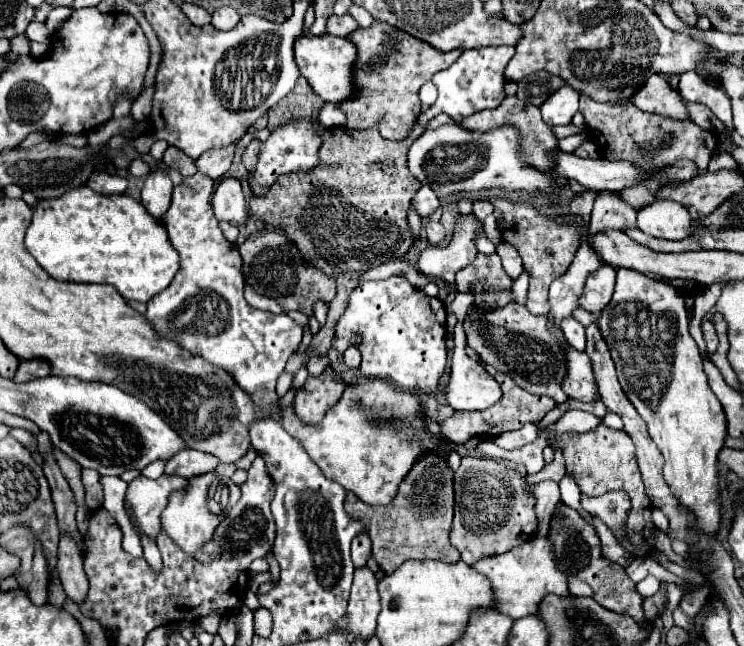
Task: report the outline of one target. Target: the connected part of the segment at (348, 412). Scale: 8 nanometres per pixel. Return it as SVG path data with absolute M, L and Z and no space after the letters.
M378 378L367 379L364 384L349 385L342 395L342 400L326 414L320 424L302 424L292 408L282 410L282 424L294 438L300 440L312 462L324 472L326 478L354 492L366 504L388 504L394 498L400 480L408 474L408 470L420 458L422 452L442 452L436 446L436 440L430 438L430 434L424 430L424 414L418 412L421 400L416 395L411 391L398 390L394 384L388 384Z

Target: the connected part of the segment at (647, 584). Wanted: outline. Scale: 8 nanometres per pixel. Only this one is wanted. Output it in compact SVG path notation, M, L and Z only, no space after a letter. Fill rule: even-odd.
M648 576L648 578L644 578L642 582L638 582L636 586L638 586L638 592L640 592L644 598L648 598L648 596L652 596L652 594L658 592L660 582L658 582L654 576Z

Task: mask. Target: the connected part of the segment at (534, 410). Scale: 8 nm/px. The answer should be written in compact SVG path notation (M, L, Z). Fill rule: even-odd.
M486 366L486 370L496 378L496 382L500 382L502 386L502 392L504 396L500 398L498 404L490 406L488 410L471 411L471 412L455 412L452 418L446 418L440 422L440 430L442 430L442 436L448 438L450 442L454 444L464 444L468 438L474 438L474 436L500 436L504 432L512 432L512 430L518 430L522 428L526 422L538 422L544 418L544 414L548 410L552 410L556 406L556 402L548 396L534 396L534 394L528 394L526 390L522 390L516 382L512 382L512 378L508 374L502 374L498 370L494 370L492 366Z

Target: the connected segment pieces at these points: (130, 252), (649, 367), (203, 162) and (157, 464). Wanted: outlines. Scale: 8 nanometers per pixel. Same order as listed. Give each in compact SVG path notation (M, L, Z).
M88 186L70 190L54 200L38 202L34 208L32 224L26 230L26 248L36 258L36 262L56 280L112 284L122 294L122 298L136 302L148 302L164 288L168 288L176 276L176 270L180 268L180 256L168 242L168 234L162 222L150 216L138 200L126 194L102 196Z
M618 268L612 302L600 312L598 326L612 352L622 390L648 424L648 432L666 460L664 480L680 498L682 506L690 508L696 514L698 528L714 536L720 524L716 460L726 436L726 416L722 404L706 382L700 350L688 332L688 320L690 316L684 306L684 296L674 286L630 268Z
M228 146L222 150L208 150L196 160L196 168L198 168L198 172L208 174L208 178L212 178L212 180L222 178L230 170L234 152L236 152L234 146Z
M154 460L154 462L150 462L144 470L142 470L142 474L144 476L148 476L148 478L160 478L162 474L164 474L164 466L166 466L166 462L168 460Z

